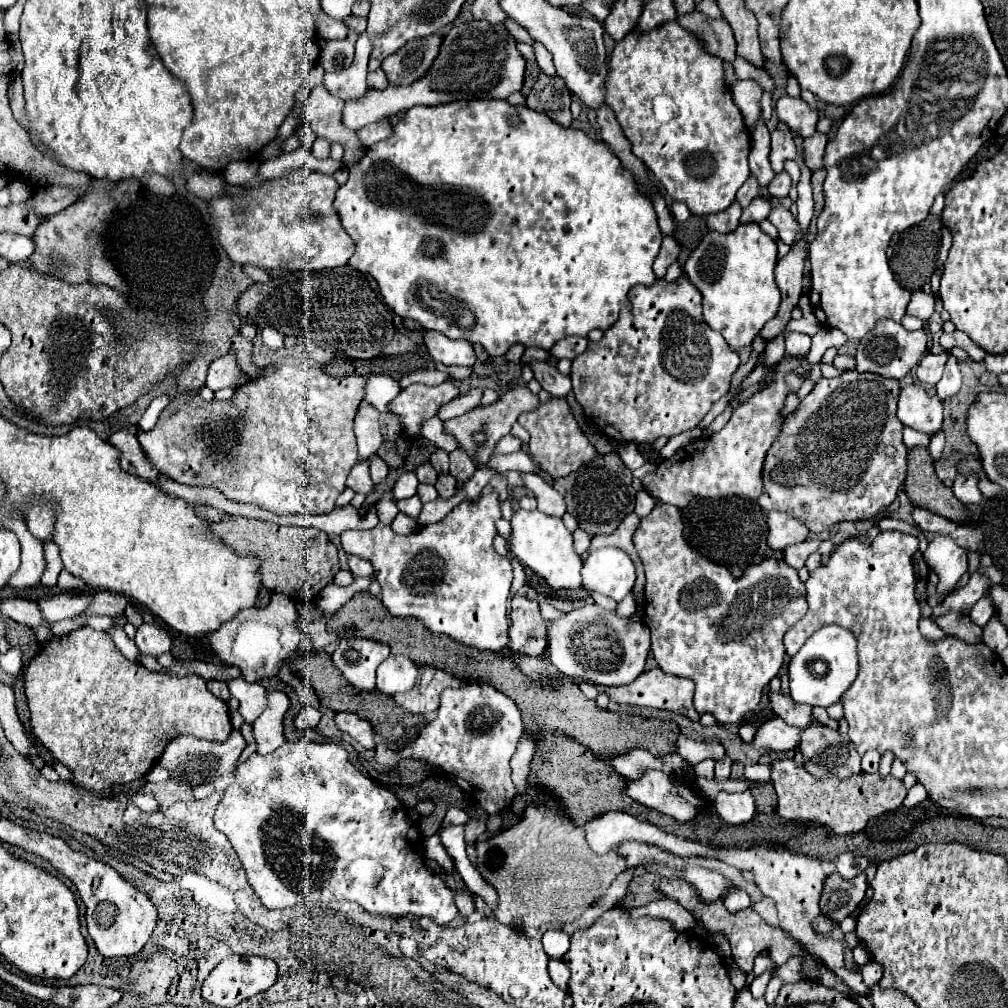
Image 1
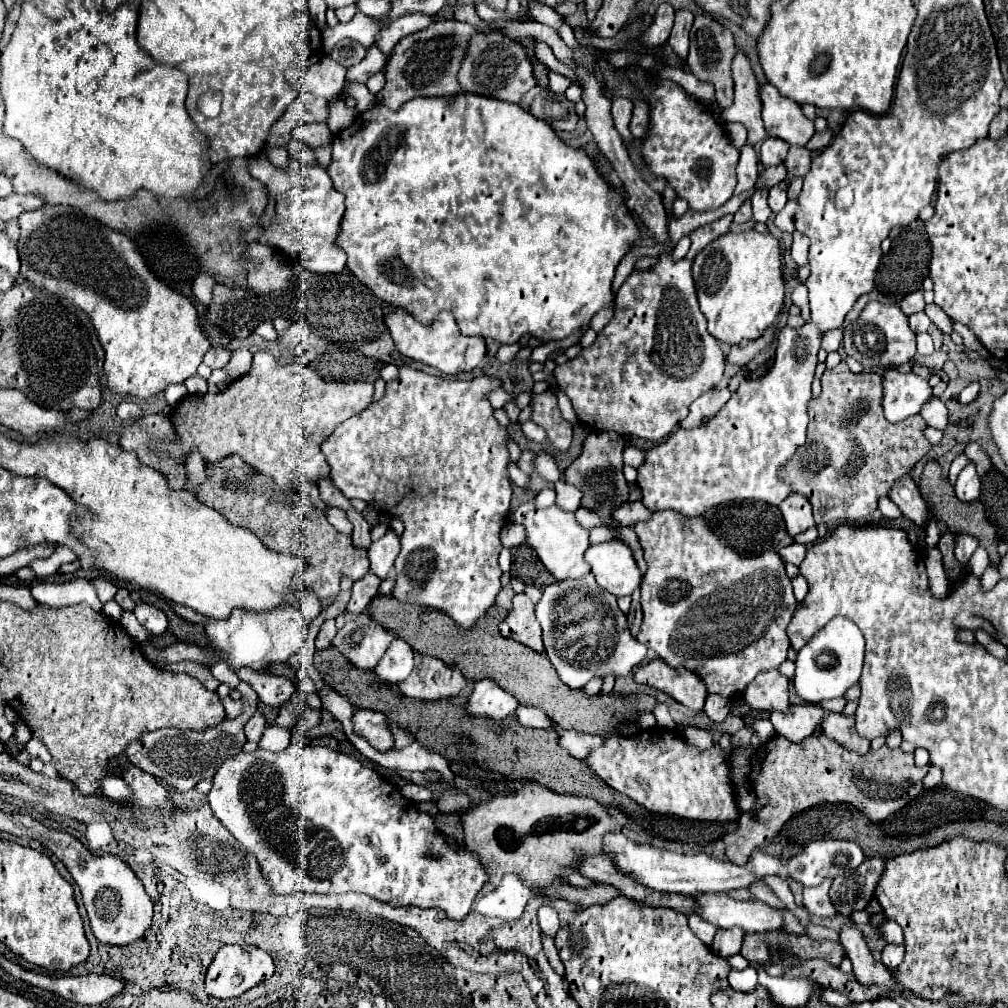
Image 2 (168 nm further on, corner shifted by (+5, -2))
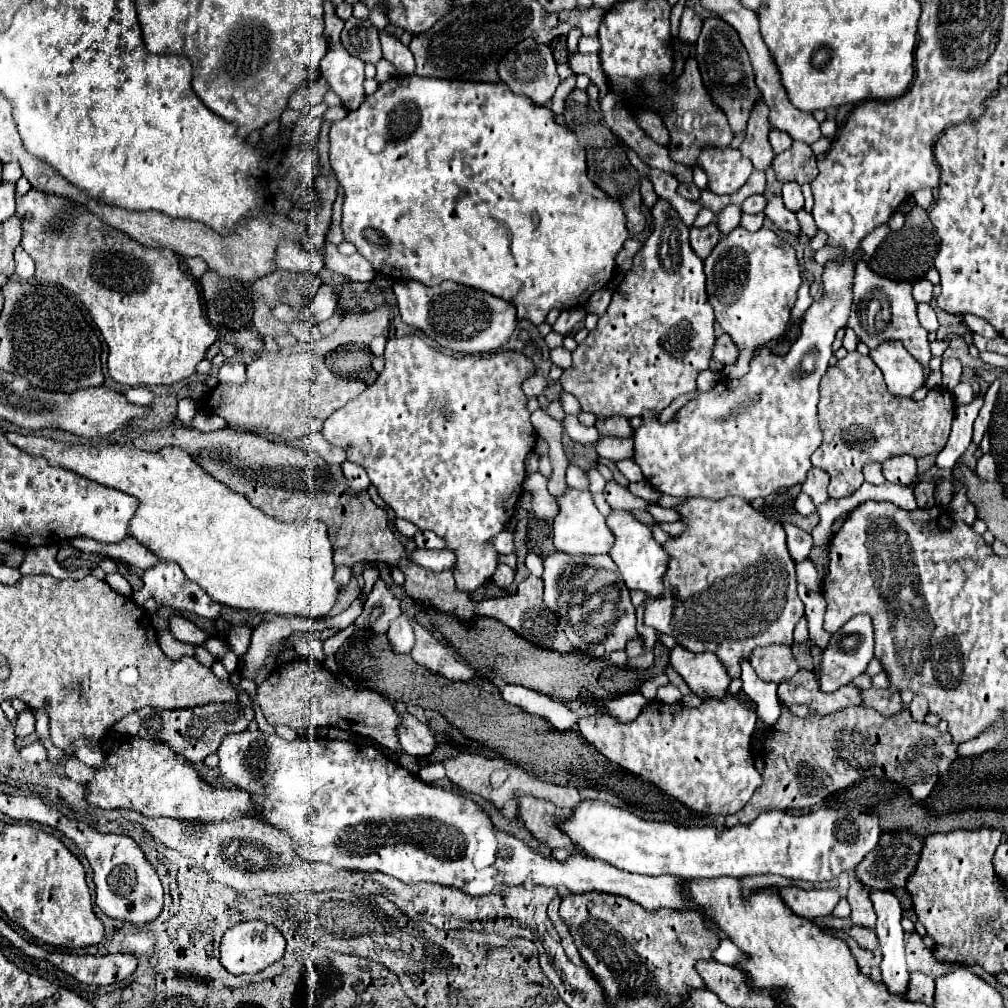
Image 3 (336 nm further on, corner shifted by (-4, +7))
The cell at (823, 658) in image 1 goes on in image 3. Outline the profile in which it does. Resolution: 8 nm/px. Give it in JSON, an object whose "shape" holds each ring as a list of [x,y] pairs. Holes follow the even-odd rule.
{"shape":[[[858,614],[854,618],[850,618],[830,640],[828,648],[822,654],[822,678],[820,678],[820,688],[824,692],[836,692],[840,686],[846,686],[848,682],[852,682],[856,676],[860,676],[862,672],[866,672],[868,662],[874,658],[874,628],[872,628],[872,620],[868,618],[868,614]],[[852,634],[852,648],[846,646],[846,638]]]}

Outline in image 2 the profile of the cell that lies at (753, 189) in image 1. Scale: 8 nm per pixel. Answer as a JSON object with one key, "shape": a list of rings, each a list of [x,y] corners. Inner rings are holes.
{"shape":[[[745,145],[741,149],[741,159],[739,159],[739,165],[737,165],[737,187],[735,187],[737,195],[755,187],[755,183],[759,179],[757,153],[753,148],[753,146]]]}

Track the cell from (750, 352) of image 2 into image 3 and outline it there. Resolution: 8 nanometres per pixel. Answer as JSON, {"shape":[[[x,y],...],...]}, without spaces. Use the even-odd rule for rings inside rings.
{"shape":[[[722,334],[716,338],[712,358],[722,364],[732,364],[736,360],[736,344],[728,338],[728,334]]]}

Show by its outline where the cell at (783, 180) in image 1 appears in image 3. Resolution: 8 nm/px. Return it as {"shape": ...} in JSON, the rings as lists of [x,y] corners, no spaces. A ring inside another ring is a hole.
{"shape":[[[788,182],[784,184],[782,188],[782,200],[784,200],[784,206],[792,212],[798,212],[804,208],[804,196],[802,196],[802,190],[800,186],[796,186],[794,182]]]}

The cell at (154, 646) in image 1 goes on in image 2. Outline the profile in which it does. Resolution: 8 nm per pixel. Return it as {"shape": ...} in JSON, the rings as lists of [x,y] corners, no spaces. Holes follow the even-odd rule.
{"shape":[[[139,605],[135,607],[135,617],[137,621],[151,633],[151,635],[163,635],[167,631],[167,617],[163,611],[159,611],[153,605]]]}

